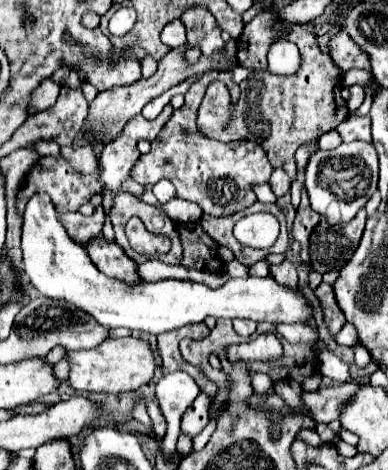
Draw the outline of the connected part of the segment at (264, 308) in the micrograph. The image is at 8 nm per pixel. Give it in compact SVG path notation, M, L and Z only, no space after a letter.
M34 193L26 203L22 227L22 253L24 273L28 275L30 285L34 289L38 289L44 297L76 305L108 329L126 327L160 335L164 331L172 331L188 323L200 323L208 315L216 319L246 317L258 323L308 323L308 317L314 317L314 309L308 304L302 289L280 285L272 275L228 279L220 289L214 291L194 281L142 281L140 285L132 287L124 281L106 277L90 261L86 249L68 237L66 229L58 221L58 213L52 205L52 199L46 193Z

